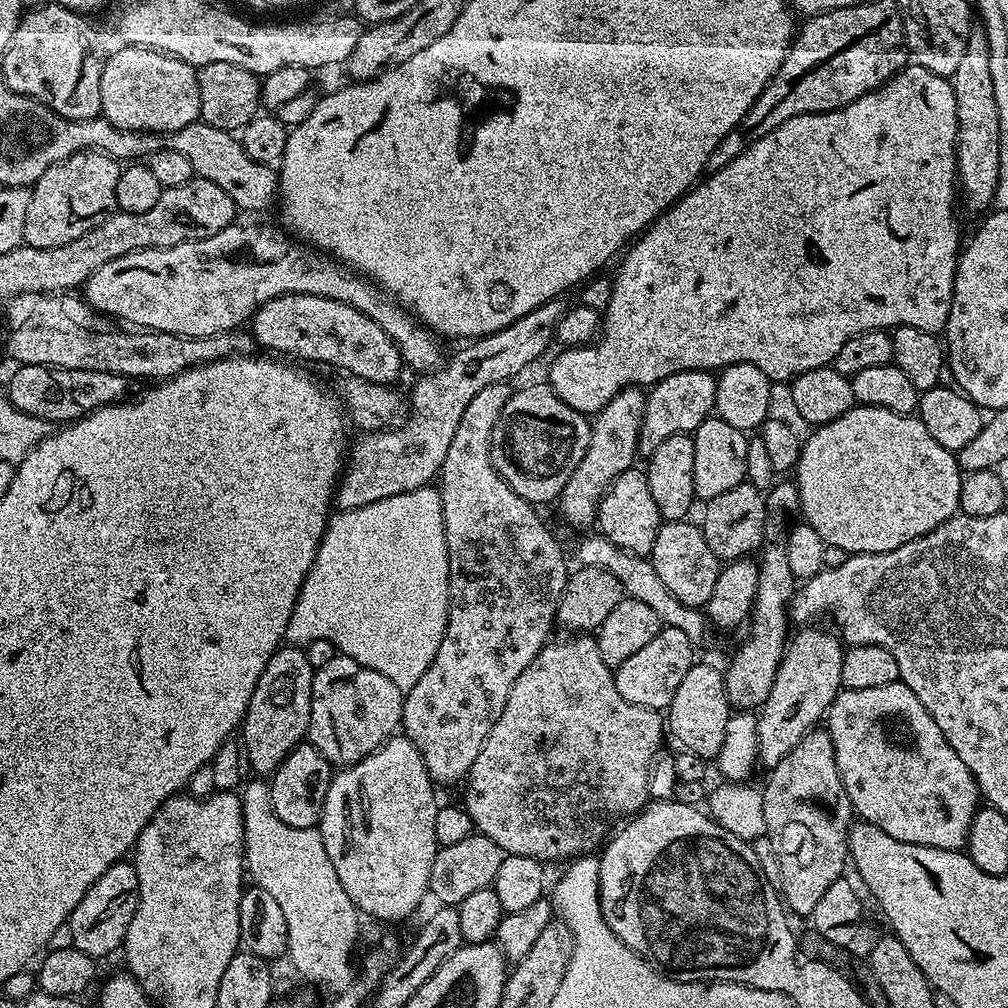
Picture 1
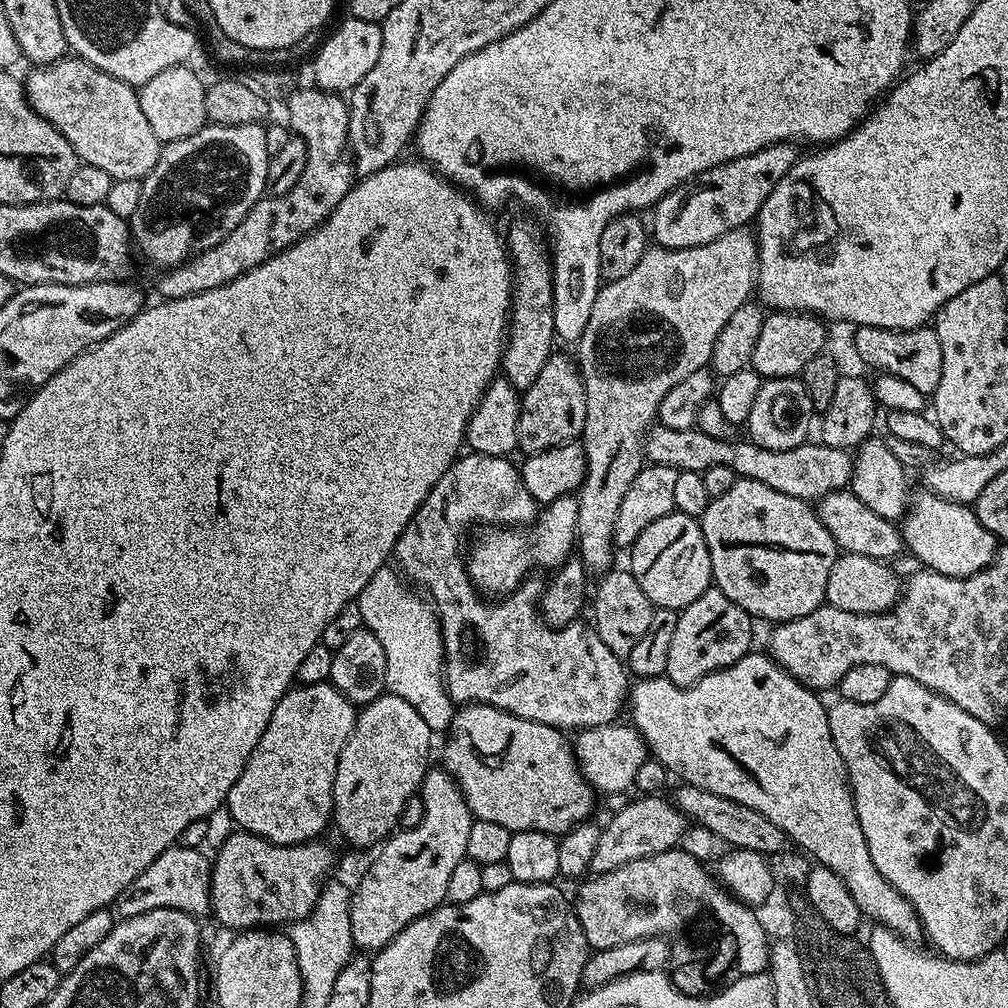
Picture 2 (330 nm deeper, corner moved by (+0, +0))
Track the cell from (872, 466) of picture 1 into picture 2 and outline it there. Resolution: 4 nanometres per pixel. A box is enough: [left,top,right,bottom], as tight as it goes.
[899,490,998,576]

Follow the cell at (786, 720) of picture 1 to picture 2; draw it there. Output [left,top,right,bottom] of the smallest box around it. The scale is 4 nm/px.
[592,794,686,874]

